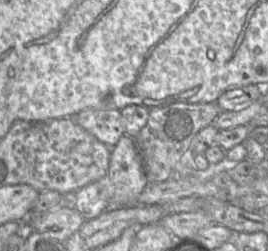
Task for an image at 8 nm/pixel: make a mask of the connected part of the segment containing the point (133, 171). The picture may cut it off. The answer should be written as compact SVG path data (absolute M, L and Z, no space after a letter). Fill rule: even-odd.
M125 134L110 148L108 169L110 208L137 205L137 198L148 185L136 142Z

